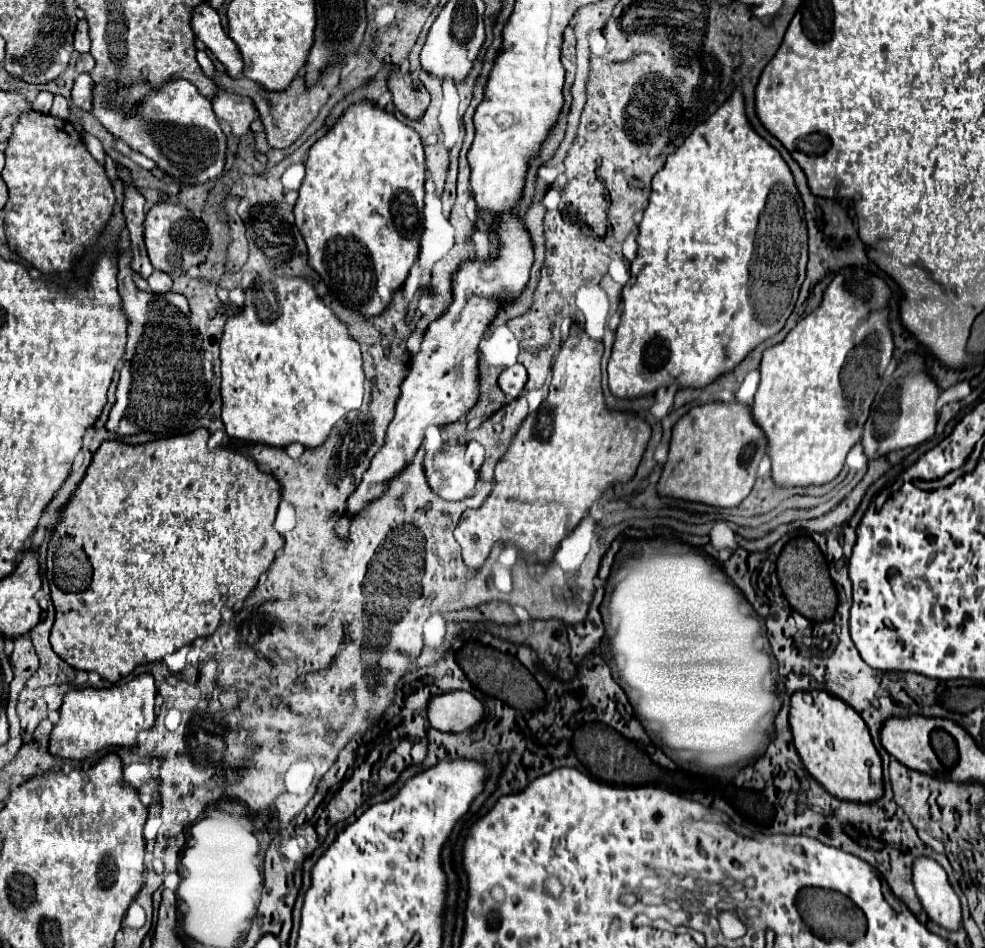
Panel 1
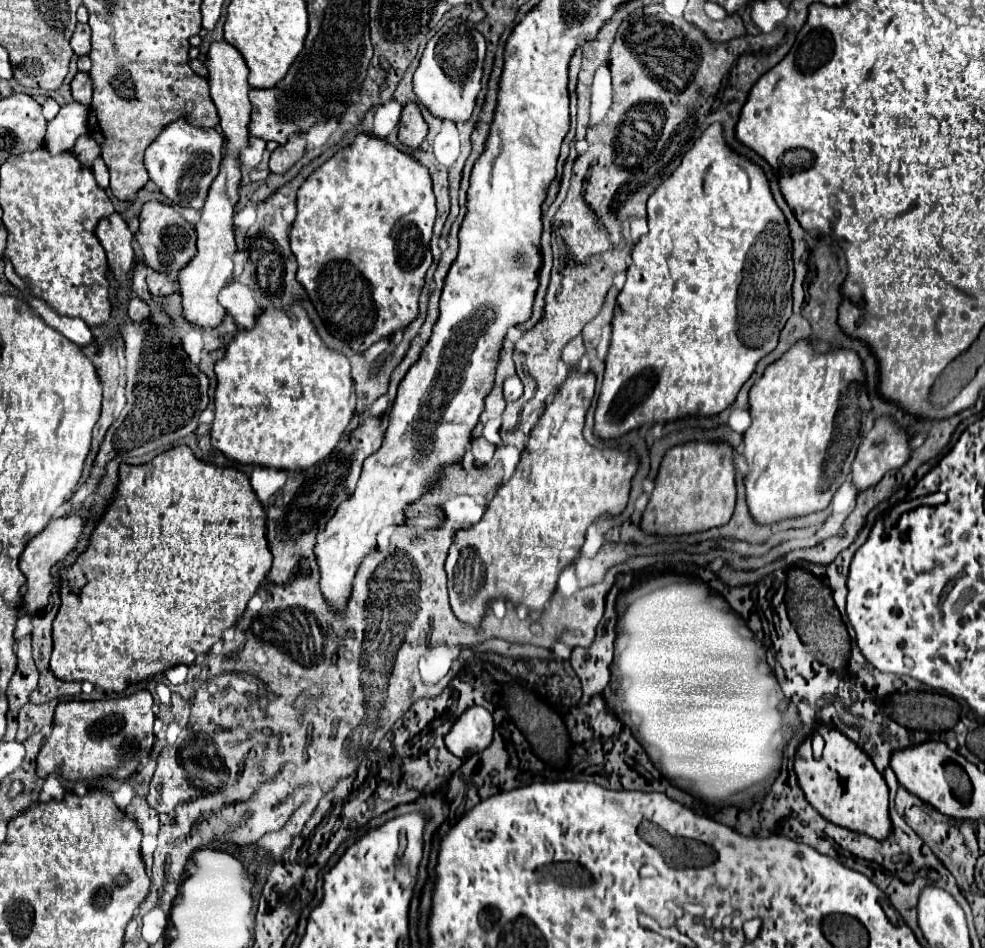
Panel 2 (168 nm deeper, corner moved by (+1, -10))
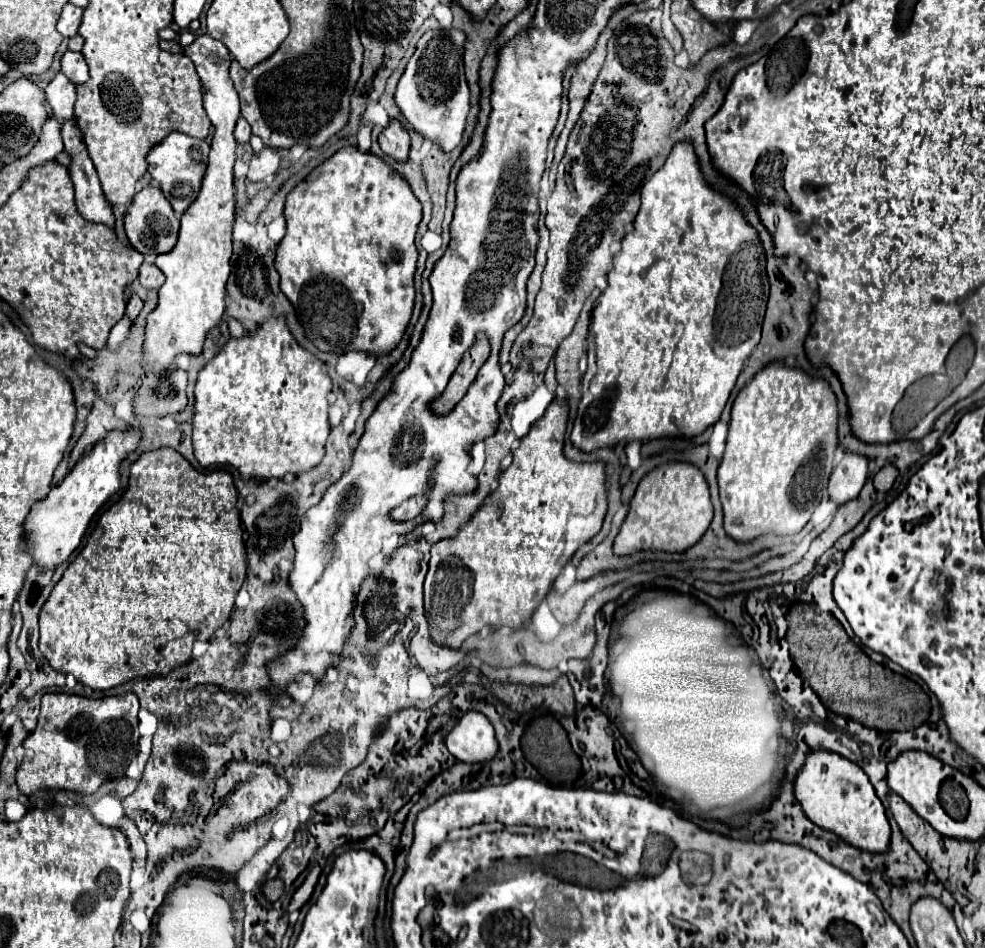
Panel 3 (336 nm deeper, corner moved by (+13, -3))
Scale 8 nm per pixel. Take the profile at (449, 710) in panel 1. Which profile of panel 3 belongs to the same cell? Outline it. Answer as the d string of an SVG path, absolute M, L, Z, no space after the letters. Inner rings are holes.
M465 713L455 729L447 735L447 749L463 763L483 763L497 755L499 743L495 729L483 713Z

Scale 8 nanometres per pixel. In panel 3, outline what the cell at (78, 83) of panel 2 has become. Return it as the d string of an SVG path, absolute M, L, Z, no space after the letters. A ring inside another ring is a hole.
M65 51L65 55L61 57L61 69L63 73L67 73L67 77L79 85L81 81L87 81L89 77L89 67L85 63L83 53L79 51Z

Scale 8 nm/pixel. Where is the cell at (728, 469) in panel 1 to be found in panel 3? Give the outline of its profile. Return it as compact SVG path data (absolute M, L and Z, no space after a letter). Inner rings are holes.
M667 463L645 475L629 503L627 519L613 543L617 557L637 551L685 553L693 547L711 523L711 499L703 473L689 463Z

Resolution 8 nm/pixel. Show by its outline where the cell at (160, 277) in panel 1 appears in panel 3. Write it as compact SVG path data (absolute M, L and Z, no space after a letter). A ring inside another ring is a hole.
M143 263L139 271L139 281L145 289L159 289L165 283L165 275L151 263Z

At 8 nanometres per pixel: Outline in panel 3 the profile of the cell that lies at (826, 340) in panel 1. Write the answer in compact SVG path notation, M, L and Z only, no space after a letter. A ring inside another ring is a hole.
M771 363L767 365L759 375L753 377L751 383L747 383L741 393L737 395L735 403L733 403L733 411L731 411L731 423L729 423L729 433L727 433L727 447L717 471L717 483L719 483L719 497L721 497L721 505L723 505L723 527L727 531L727 535L737 541L737 543L749 543L755 541L761 535L795 535L799 533L805 523L809 521L811 513L815 511L815 505L821 501L823 491L827 487L827 477L831 475L831 463L833 463L833 455L837 449L837 399L833 395L833 391L829 389L829 385L823 379L811 379L809 375L805 375L801 369L791 369L785 367L783 363Z

